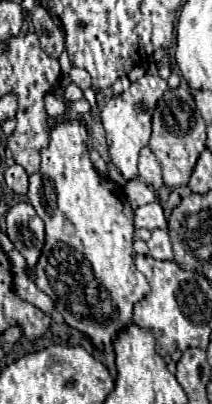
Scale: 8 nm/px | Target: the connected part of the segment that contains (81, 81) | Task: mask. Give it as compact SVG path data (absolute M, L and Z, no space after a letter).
M71 67L71 71L69 71L69 77L71 77L71 81L73 81L77 87L81 87L81 89L87 89L87 87L91 87L91 77L89 77L89 73L87 73L85 69Z

